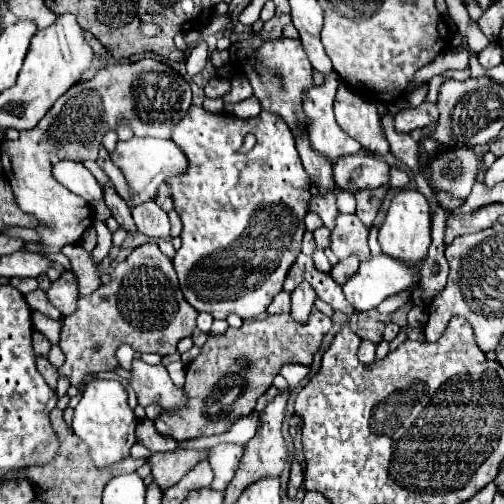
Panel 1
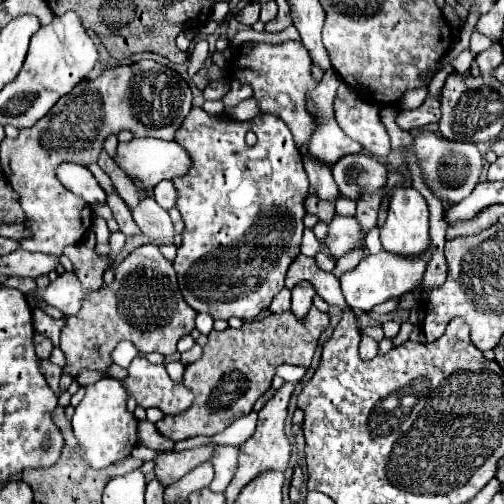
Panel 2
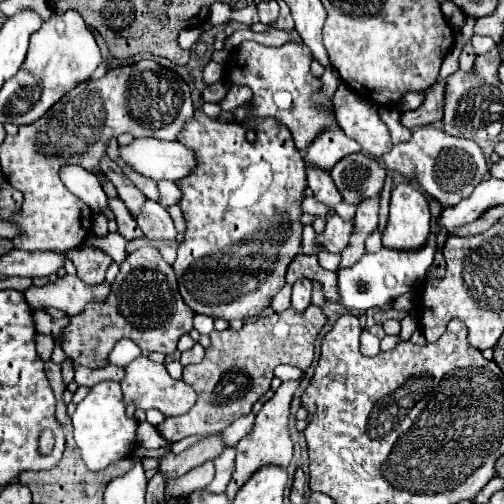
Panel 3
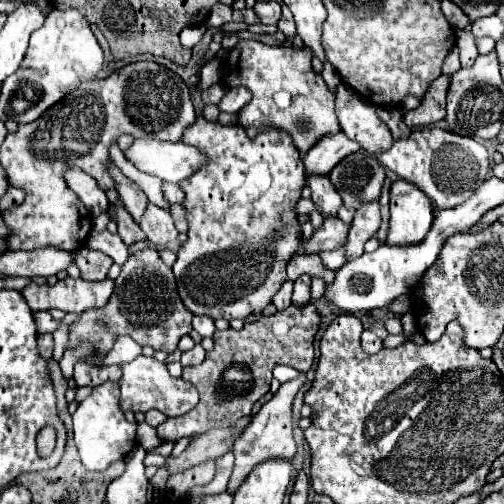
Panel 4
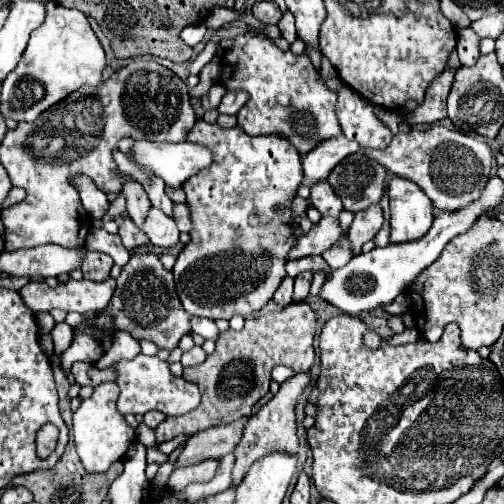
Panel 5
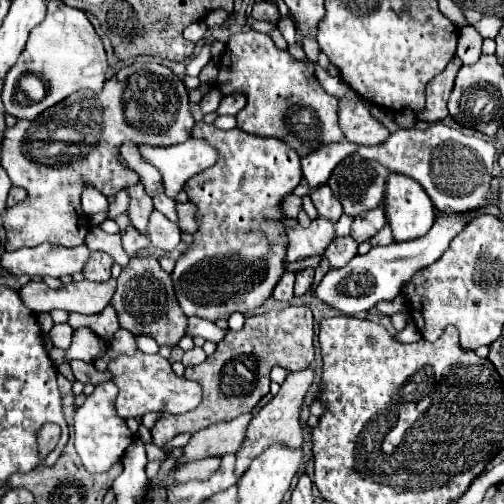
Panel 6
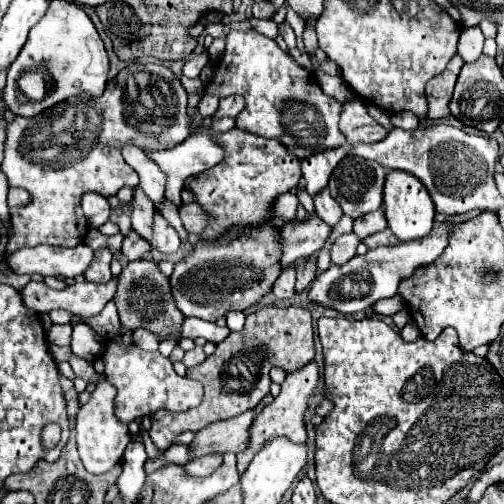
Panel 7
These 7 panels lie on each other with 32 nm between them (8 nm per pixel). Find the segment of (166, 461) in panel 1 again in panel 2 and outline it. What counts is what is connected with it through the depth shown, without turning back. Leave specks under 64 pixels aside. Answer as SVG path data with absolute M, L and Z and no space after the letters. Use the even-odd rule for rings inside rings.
M204 444L196 446L192 450L182 450L182 452L162 452L158 454L156 462L156 476L164 486L180 480L184 474L194 470L198 464L208 462L214 454L216 446L214 444Z

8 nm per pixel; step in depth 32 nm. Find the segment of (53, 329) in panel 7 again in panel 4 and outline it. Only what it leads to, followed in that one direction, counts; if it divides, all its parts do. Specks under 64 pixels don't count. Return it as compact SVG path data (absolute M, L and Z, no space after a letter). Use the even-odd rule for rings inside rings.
M60 324L56 330L54 330L54 360L60 360L64 350L66 350L66 344L68 344L68 326L66 324Z

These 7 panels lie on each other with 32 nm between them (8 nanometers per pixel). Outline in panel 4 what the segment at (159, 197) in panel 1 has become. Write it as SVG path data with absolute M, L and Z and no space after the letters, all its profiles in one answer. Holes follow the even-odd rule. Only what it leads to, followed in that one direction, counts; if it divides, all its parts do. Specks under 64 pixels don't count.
M164 182L164 186L162 186L162 192L164 192L164 196L166 196L166 200L170 202L170 204L176 204L176 202L184 202L184 192L176 186L176 184L168 184L168 182Z

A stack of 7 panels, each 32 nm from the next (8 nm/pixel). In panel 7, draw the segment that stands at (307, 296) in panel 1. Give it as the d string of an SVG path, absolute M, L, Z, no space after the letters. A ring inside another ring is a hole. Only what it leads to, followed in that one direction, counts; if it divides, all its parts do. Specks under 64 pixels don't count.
M306 256L294 262L298 280L296 280L296 292L302 292L308 288L308 284L316 278L316 256Z

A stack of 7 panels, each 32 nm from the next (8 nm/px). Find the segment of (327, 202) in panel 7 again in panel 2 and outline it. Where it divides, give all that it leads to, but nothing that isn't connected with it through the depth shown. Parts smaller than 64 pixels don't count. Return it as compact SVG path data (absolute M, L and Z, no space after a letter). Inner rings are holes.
M302 148L302 160L304 160L304 168L310 180L310 188L316 192L316 196L320 200L330 200L336 202L340 198L340 192L336 188L336 182L332 180L332 170L330 168L320 168L318 164L312 164L312 160L306 158L306 150Z

